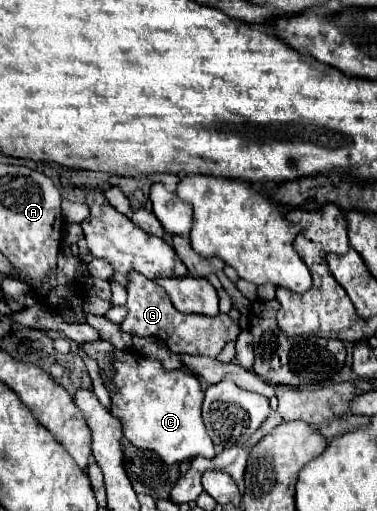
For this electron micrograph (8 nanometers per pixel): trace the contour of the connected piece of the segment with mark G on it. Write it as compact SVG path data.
M130 275L126 309L128 315L120 323L120 331L130 335L140 335L140 337L158 337L174 353L208 355L216 359L222 353L226 341L234 341L240 333L240 327L232 323L228 315L220 313L216 317L202 317L202 315L184 315L176 311L166 291L162 291L162 287L158 287L154 281L142 275Z

